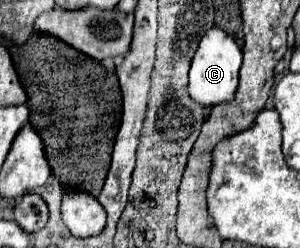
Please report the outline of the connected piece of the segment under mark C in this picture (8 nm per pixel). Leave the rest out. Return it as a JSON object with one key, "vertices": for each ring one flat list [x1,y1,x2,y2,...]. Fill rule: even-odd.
{"vertices":[[221,28,207,30,191,62,189,96,203,106,215,106,219,102,231,100,237,90,239,68,241,68,241,48,235,44,235,40,229,34,225,34]]}

